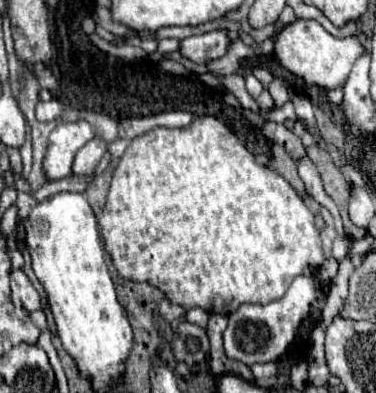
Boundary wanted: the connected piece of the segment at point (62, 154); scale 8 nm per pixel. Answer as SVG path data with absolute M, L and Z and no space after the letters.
M86 121L60 123L48 137L42 173L48 181L58 181L72 175L72 161L80 147L94 139L94 131Z

